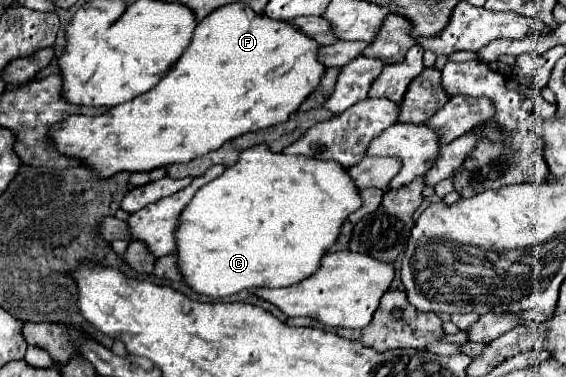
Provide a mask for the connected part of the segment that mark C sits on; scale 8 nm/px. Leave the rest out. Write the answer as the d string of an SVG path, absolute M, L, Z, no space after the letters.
M266 143L246 149L236 165L228 167L220 177L206 183L182 211L178 235L178 265L196 293L210 297L226 297L250 287L288 287L318 271L328 247L340 235L348 215L362 207L358 189L350 185L346 169L334 161L314 161L314 157L298 157L274 153Z

